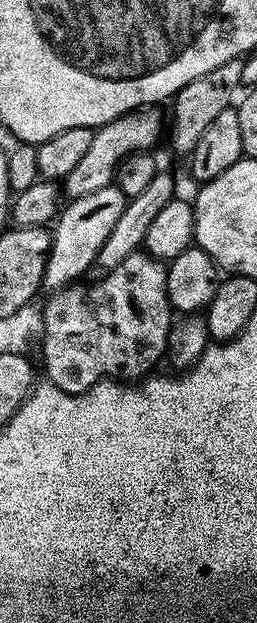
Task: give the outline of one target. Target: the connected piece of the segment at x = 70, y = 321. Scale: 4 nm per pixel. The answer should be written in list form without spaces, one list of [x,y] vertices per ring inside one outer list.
[[[135,252],[122,260],[117,267],[109,269],[97,282],[92,282],[89,286],[80,286],[82,284],[69,284],[61,289],[57,289],[52,299],[48,298],[44,303],[44,331],[42,339],[44,339],[44,368],[48,376],[47,381],[56,386],[67,394],[75,394],[77,398],[89,398],[95,394],[108,394],[111,390],[117,390],[123,393],[128,385],[139,381],[141,377],[149,373],[148,370],[155,364],[159,358],[165,357],[168,348],[168,333],[174,321],[174,311],[170,303],[168,303],[168,293],[166,292],[166,276],[168,271],[165,263],[159,258],[152,257],[147,252]]]

